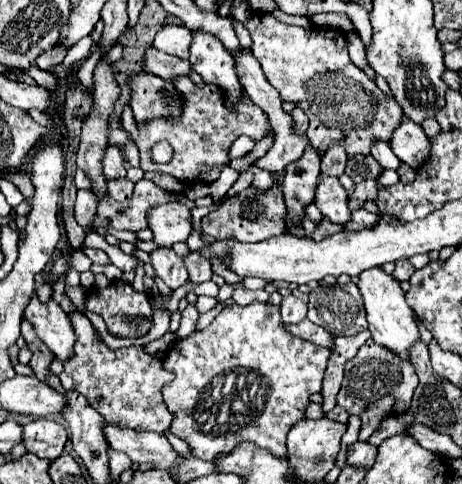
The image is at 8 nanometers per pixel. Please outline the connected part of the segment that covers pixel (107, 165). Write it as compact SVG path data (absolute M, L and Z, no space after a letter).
M110 146L106 152L104 152L104 168L102 168L104 176L110 180L110 178L124 178L126 176L126 170L124 170L124 158L122 158L122 152L118 146Z

